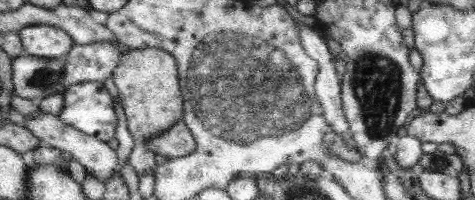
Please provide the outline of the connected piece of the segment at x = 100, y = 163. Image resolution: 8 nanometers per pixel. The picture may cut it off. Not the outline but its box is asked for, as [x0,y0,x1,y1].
[23,109,119,182]

